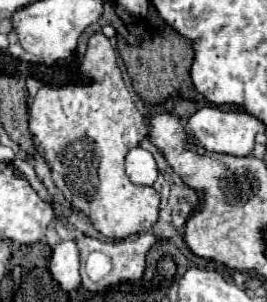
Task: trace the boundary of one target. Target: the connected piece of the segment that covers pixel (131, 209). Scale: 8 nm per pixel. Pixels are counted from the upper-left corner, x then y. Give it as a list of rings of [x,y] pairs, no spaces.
[[[99,32],[89,38],[87,52],[77,72],[87,82],[39,88],[29,114],[31,134],[43,148],[43,156],[51,166],[51,178],[55,186],[75,210],[83,212],[93,222],[95,230],[99,230],[109,240],[123,240],[139,232],[149,232],[159,220],[159,192],[155,188],[135,186],[125,174],[125,156],[147,136],[147,126],[135,108],[127,86],[123,84],[123,76],[117,66],[117,54],[105,34]]]

